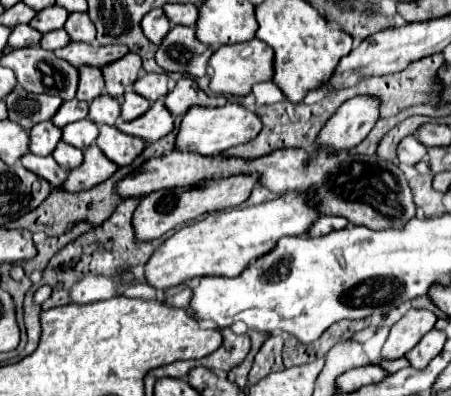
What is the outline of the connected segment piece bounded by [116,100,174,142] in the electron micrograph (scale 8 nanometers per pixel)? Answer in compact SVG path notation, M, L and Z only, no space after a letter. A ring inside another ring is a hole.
M158 100L150 106L150 110L144 116L140 116L132 122L118 120L116 128L124 130L126 134L140 136L146 142L156 142L174 130L174 118L172 118L170 110L164 106L164 100Z

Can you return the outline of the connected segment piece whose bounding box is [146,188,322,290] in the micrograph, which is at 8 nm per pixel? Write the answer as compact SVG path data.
M308 188L304 192L286 192L280 198L258 206L216 212L216 214L204 216L202 220L194 220L182 226L180 230L176 230L160 248L156 248L156 252L146 264L146 280L150 286L164 290L202 276L236 276L248 268L248 262L254 262L254 258L268 254L268 250L272 250L272 246L276 246L276 242L282 236L306 236L312 224L316 222L316 218L322 216L318 212L318 206L320 206L320 198L316 194L316 188Z

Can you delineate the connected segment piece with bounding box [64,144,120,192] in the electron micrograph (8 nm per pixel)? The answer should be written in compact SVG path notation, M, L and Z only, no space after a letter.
M94 144L84 150L84 162L76 170L68 172L68 180L64 182L64 190L68 192L80 192L90 190L92 186L98 186L100 182L106 182L120 166L116 166L112 160L104 156L104 152Z

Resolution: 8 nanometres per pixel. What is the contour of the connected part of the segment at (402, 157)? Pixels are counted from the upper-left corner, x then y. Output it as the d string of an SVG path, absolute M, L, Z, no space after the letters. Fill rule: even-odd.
M408 136L398 146L398 160L400 160L400 164L414 166L426 156L426 152L428 152L428 148L424 148L422 142L418 142L414 136Z

